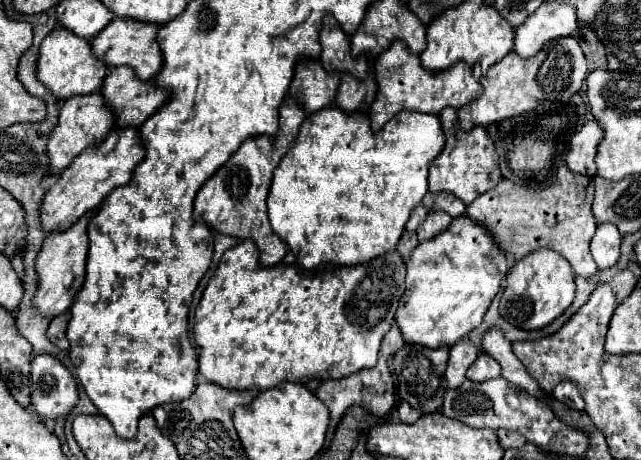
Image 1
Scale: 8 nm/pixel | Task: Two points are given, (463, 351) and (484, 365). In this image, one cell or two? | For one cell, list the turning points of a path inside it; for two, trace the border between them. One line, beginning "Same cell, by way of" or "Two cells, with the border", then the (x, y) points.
Two cells, with the border (466, 379), (467, 370), (471, 367), (471, 364), (473, 364), (473, 362), (477, 360), (481, 351)

